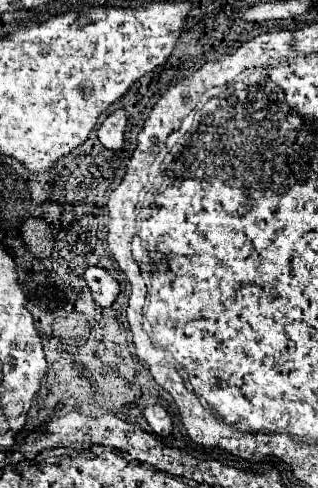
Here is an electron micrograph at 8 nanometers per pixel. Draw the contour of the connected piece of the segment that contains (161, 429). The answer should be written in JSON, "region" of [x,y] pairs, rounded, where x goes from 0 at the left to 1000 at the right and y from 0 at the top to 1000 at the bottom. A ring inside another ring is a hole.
{"region":[[[465,832],[453,840],[453,857],[497,893],[528,893],[541,885],[541,861],[509,832]]]}

